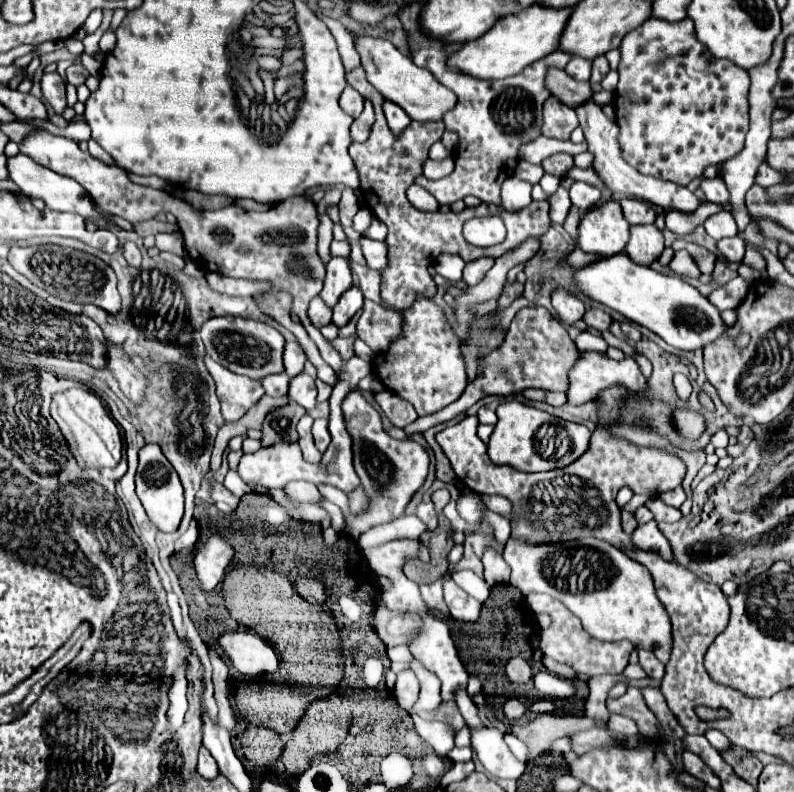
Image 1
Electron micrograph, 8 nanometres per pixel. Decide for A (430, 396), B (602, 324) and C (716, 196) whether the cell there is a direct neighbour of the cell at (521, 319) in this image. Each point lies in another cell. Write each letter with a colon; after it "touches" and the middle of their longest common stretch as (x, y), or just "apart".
A: touches (446, 405)
B: apart
C: apart

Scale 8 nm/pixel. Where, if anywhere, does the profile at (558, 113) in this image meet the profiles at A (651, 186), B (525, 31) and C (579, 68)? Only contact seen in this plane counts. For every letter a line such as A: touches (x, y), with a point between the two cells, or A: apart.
A: touches (576, 116)
B: apart
C: apart

